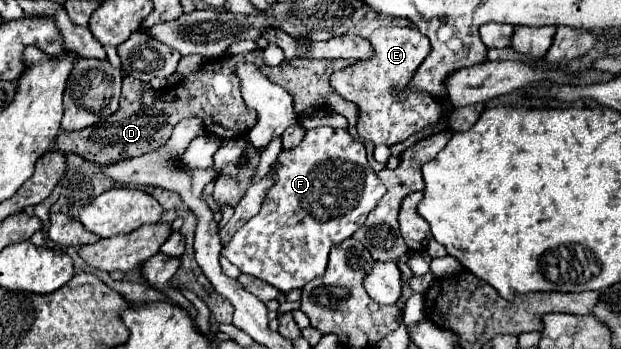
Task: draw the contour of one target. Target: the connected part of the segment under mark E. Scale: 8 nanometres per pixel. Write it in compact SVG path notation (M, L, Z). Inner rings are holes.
M391 26L389 32L381 36L381 28L377 28L369 42L375 48L375 58L371 60L359 60L353 66L347 66L343 70L337 70L331 76L331 88L345 100L355 102L359 106L359 122L357 132L363 140L373 142L375 146L395 146L403 140L407 140L411 134L419 132L425 126L437 124L441 120L441 100L433 98L429 94L407 94L405 102L395 102L391 96L391 88L405 88L423 62L423 58L429 54L429 42L419 30L413 26Z

